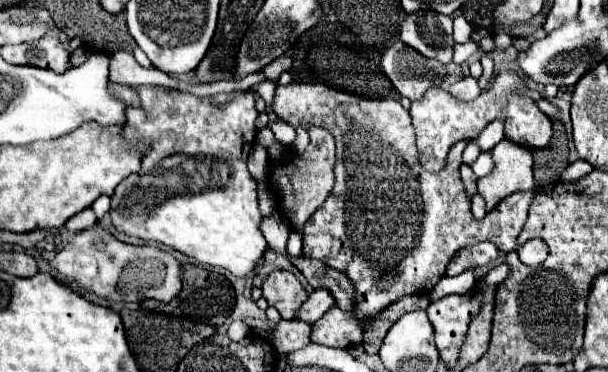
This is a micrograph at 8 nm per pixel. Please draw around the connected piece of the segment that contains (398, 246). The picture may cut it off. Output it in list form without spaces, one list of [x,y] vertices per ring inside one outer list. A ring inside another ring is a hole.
[[[291,83],[287,87],[277,87],[273,111],[277,117],[285,119],[295,127],[295,121],[307,121],[307,125],[319,125],[333,133],[337,143],[337,163],[335,163],[335,187],[323,205],[311,215],[303,233],[303,255],[309,259],[319,259],[327,267],[341,271],[355,285],[353,309],[341,311],[333,305],[311,329],[311,341],[327,347],[355,347],[363,343],[363,333],[367,323],[371,323],[385,307],[399,301],[405,295],[429,295],[431,289],[445,275],[449,261],[459,249],[475,245],[481,241],[495,243],[501,251],[509,253],[515,249],[515,241],[527,221],[527,211],[541,187],[531,191],[519,191],[505,197],[493,211],[485,215],[483,221],[475,221],[471,215],[471,201],[465,195],[463,183],[459,179],[461,153],[467,141],[459,141],[451,147],[445,167],[439,173],[429,173],[417,157],[415,131],[411,125],[409,111],[395,99],[361,99],[351,93],[331,89],[323,83]]]

